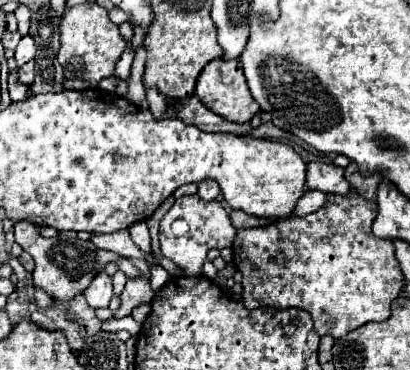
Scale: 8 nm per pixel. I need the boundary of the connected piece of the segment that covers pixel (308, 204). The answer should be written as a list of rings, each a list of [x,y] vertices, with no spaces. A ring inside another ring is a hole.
[[[308,190],[308,192],[298,200],[298,206],[296,206],[294,214],[296,214],[296,216],[306,216],[306,214],[312,214],[312,212],[320,210],[324,204],[326,204],[326,194],[324,194],[324,192]]]

